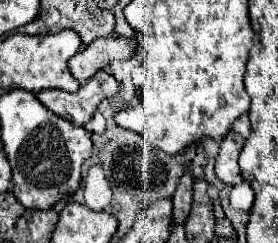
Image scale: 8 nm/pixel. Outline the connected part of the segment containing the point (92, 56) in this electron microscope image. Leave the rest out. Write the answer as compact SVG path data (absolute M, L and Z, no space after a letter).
M107 36L91 42L79 54L71 58L71 72L83 84L95 72L99 72L111 60L127 60L133 56L137 48L135 38L121 38L121 36Z

